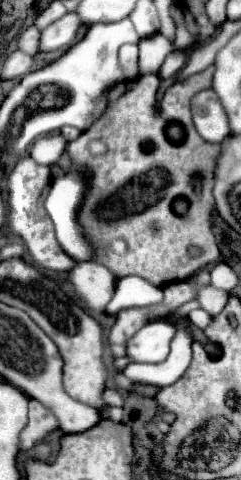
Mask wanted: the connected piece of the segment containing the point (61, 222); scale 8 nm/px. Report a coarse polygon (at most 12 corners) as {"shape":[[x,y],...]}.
{"shape":[[75,174],[53,180],[45,210],[57,242],[73,260],[91,260],[77,224],[85,182]]}

